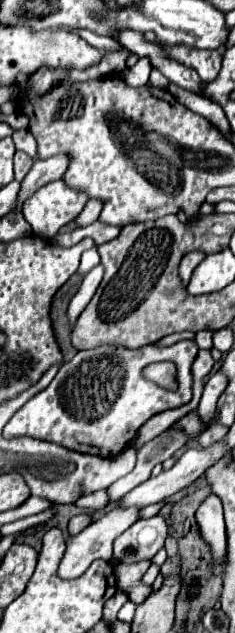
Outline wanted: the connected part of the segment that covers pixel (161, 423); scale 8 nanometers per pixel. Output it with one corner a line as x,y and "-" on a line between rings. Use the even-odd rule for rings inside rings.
192,398
192,402
186,404
186,406
180,406
180,408
176,408
176,410
166,410
166,412
160,412
160,414
152,416
152,418
138,430
136,438
132,440
132,446
134,446
134,448
144,446
144,442
150,442
150,438
154,438
154,434
162,434
162,432
168,430
178,418
182,418
182,416
188,414
188,412
192,412
196,406
198,406
198,398

